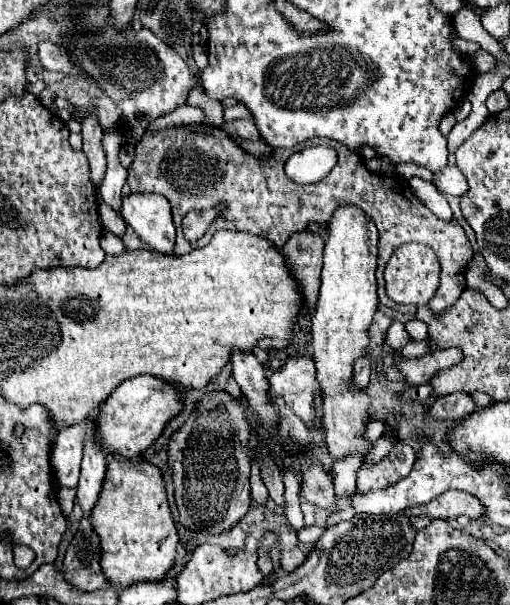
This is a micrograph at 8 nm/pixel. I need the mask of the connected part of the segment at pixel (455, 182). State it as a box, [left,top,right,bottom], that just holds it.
[433,165,467,197]

